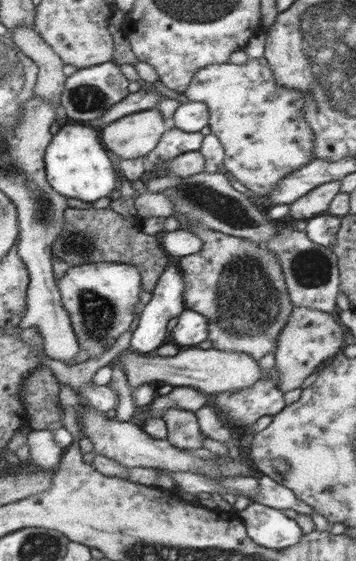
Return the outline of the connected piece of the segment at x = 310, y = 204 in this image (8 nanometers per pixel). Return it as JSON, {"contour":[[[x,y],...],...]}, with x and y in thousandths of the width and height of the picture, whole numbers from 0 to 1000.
{"contour":[[[955,321],[893,330],[840,351],[840,355],[829,355],[812,365],[806,385],[826,392],[871,392],[874,387],[893,385],[924,374],[927,360],[955,340]]]}

